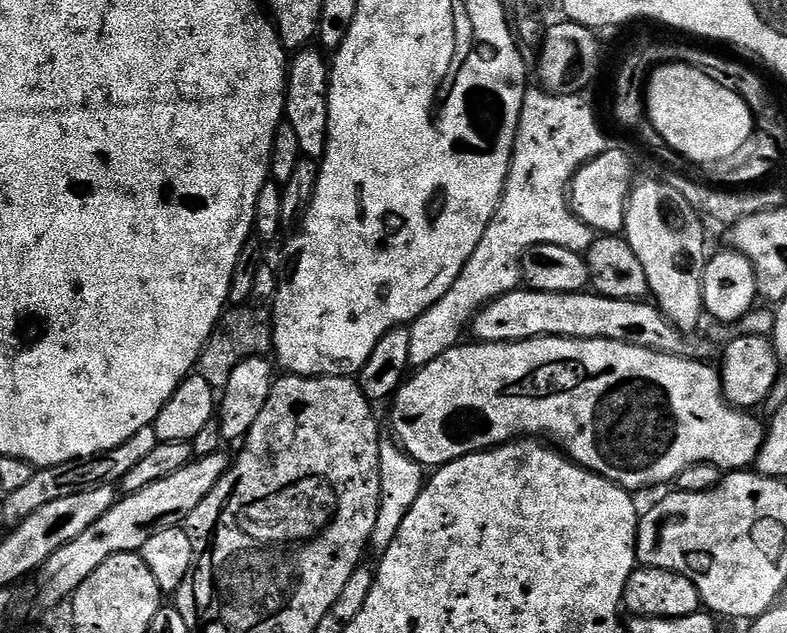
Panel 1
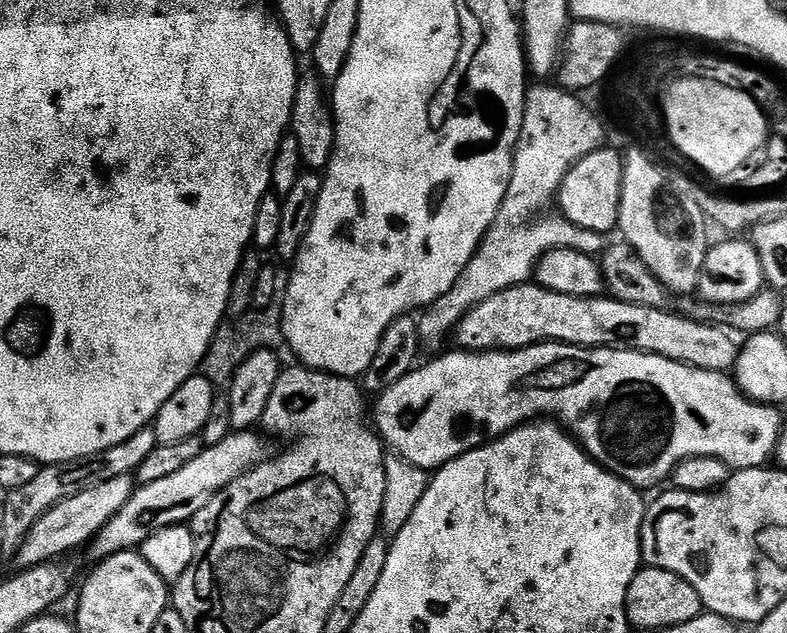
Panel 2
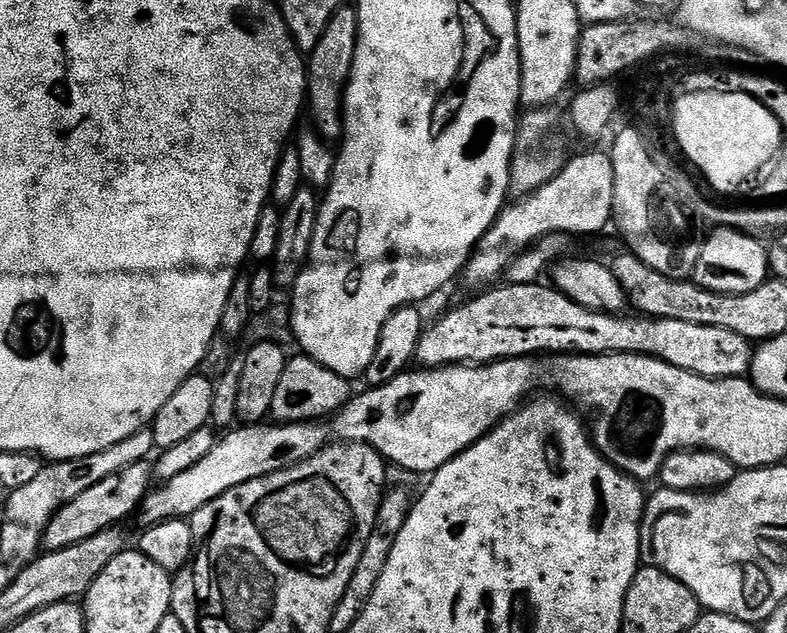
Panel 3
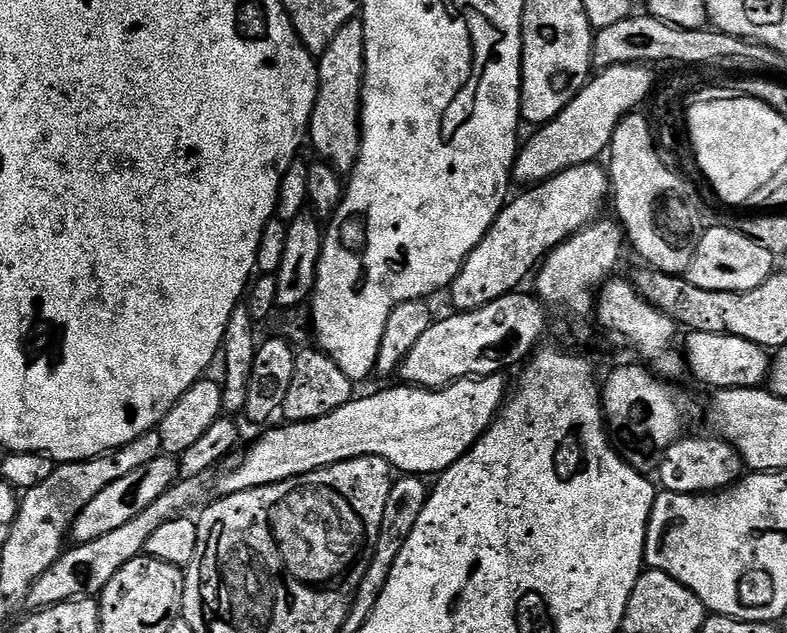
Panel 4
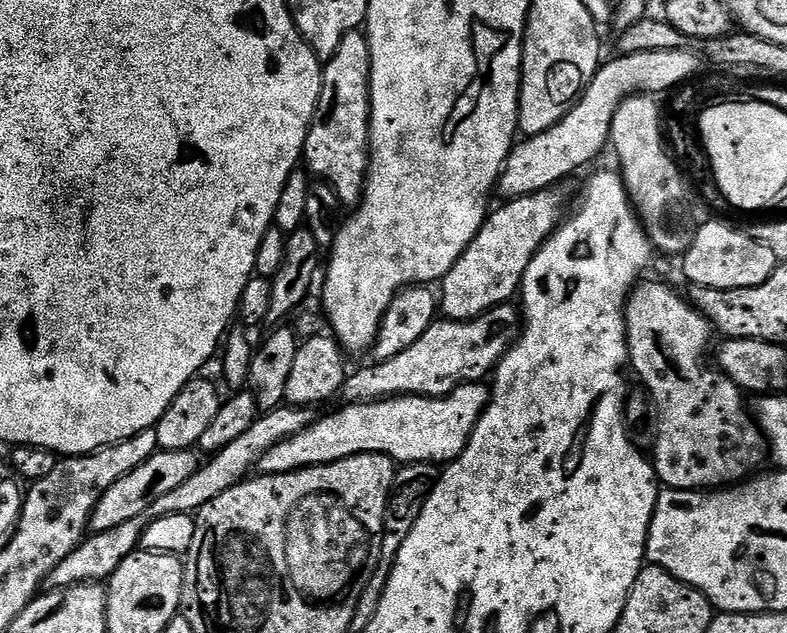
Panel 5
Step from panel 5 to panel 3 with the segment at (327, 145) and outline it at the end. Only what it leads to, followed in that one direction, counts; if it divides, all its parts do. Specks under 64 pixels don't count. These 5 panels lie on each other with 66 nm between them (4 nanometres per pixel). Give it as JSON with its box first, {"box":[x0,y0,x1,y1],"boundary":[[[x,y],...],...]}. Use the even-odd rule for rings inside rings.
{"box":[306,6,358,142],"boundary":[[[345,6],[337,10],[326,26],[318,46],[307,57],[308,91],[306,104],[312,107],[315,131],[328,142],[336,142],[344,135],[344,88],[354,62],[354,50],[358,46],[358,14],[355,7]]]}

